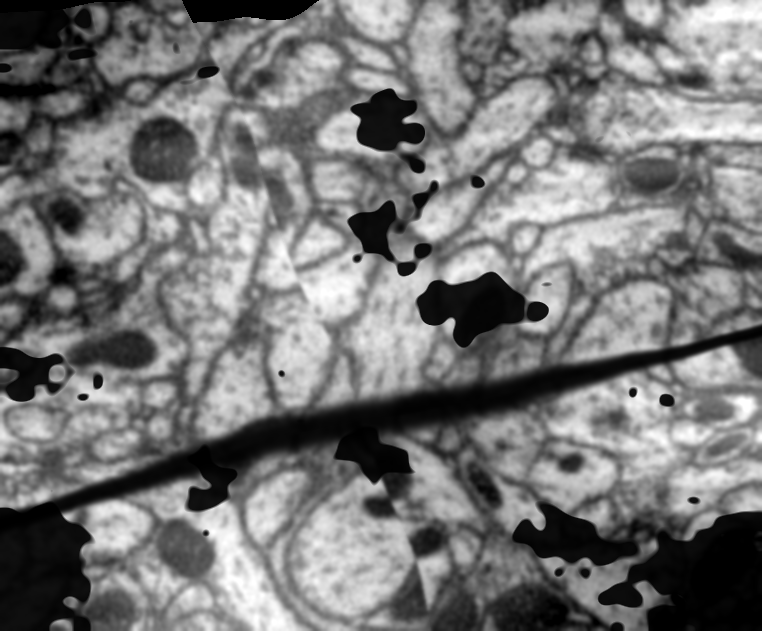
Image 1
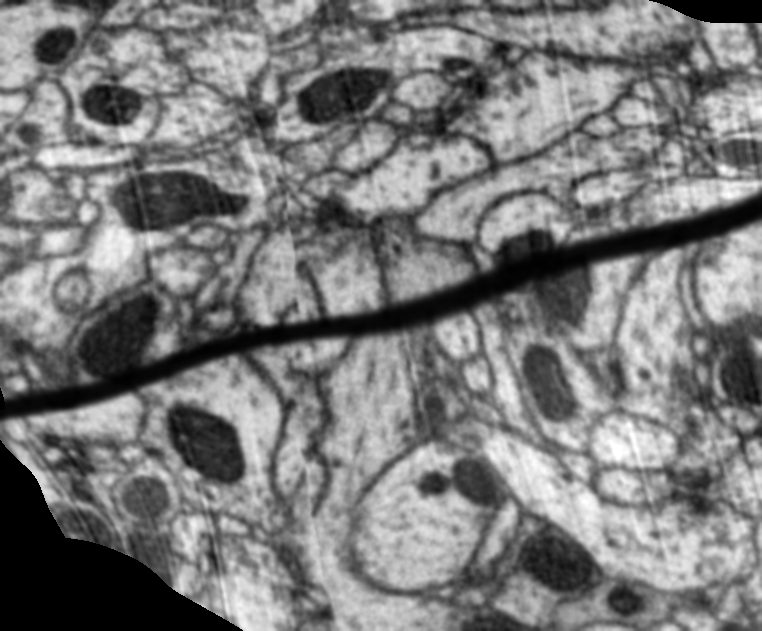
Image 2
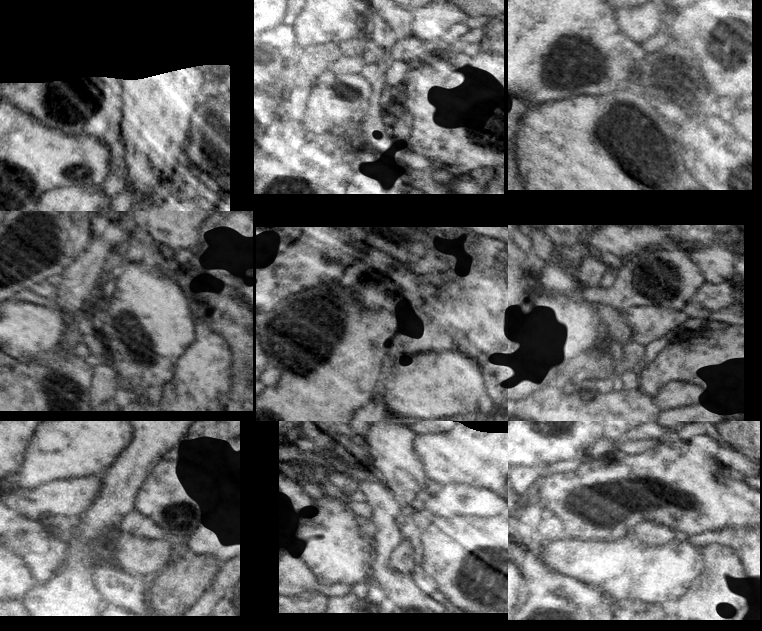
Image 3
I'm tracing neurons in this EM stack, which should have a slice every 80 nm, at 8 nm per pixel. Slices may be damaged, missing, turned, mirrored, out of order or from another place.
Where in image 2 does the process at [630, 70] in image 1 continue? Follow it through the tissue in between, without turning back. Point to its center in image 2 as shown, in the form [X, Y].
[722, 30]

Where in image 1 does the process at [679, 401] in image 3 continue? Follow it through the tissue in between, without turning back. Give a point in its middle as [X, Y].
[751, 503]

